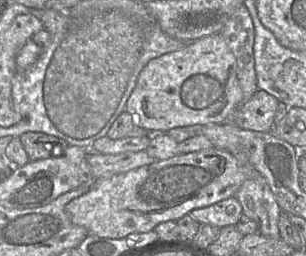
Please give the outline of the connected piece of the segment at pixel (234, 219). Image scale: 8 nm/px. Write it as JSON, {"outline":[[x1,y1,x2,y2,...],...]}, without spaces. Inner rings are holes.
{"outline":[[236,196,227,198,213,205,194,209,189,215,202,225,223,228,236,225,242,216,242,206]]}

